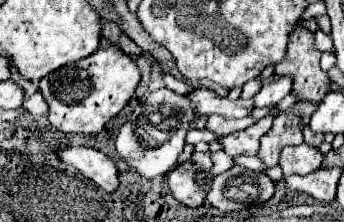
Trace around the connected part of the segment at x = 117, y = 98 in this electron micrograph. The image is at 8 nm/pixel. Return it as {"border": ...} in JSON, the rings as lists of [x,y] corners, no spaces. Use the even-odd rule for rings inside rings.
{"border":[[[116,47],[98,49],[92,57],[76,61],[76,65],[64,65],[56,73],[40,79],[40,91],[50,107],[48,121],[62,133],[100,133],[102,127],[120,113],[132,99],[136,85],[140,81],[140,71],[136,63]]]}

